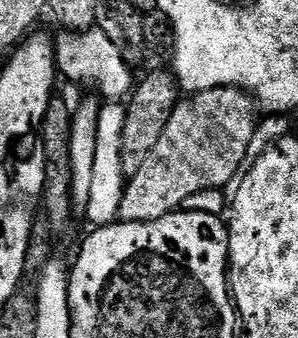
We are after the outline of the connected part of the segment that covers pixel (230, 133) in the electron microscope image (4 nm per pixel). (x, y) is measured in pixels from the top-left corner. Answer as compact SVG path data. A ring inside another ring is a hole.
M213 87L212 90L196 92L181 99L148 160L144 162L144 166L140 166L137 174L129 177L125 183L119 219L154 221L169 212L177 211L192 194L225 189L246 158L258 123L256 110L258 111L258 108L254 98L239 88Z

